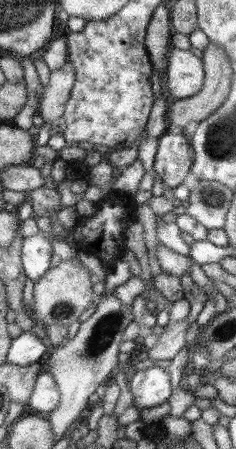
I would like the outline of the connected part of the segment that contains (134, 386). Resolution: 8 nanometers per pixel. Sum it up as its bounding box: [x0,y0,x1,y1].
[128,366,172,412]

